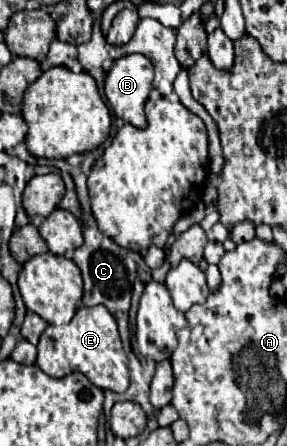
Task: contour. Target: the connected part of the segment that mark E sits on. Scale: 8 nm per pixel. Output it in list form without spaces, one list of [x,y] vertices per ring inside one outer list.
[[[81,306],[69,324],[47,326],[39,338],[37,350],[37,366],[51,378],[63,378],[71,372],[81,372],[103,390],[125,392],[129,386],[127,356],[117,332],[117,322],[105,306]]]

